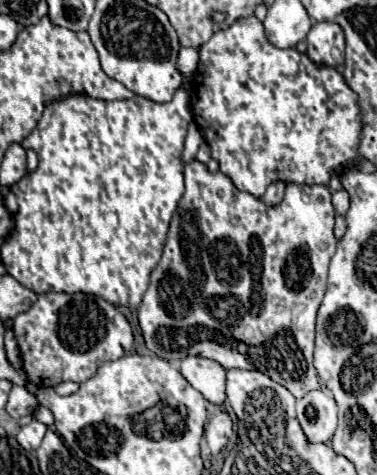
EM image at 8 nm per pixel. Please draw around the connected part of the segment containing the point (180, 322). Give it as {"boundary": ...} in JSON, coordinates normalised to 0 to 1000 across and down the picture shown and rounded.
{"boundary":[[[520,335],[493,343],[488,373],[493,402],[456,453],[430,545],[398,579],[398,604],[366,651],[382,726],[440,760],[525,747],[584,764],[594,777],[679,777],[753,811],[785,840],[844,819],[849,806],[828,768],[833,684],[865,613],[870,554],[891,528],[881,491],[891,448],[870,389],[764,385],[748,427],[706,432],[674,411],[626,398],[605,368],[557,364]]]}

